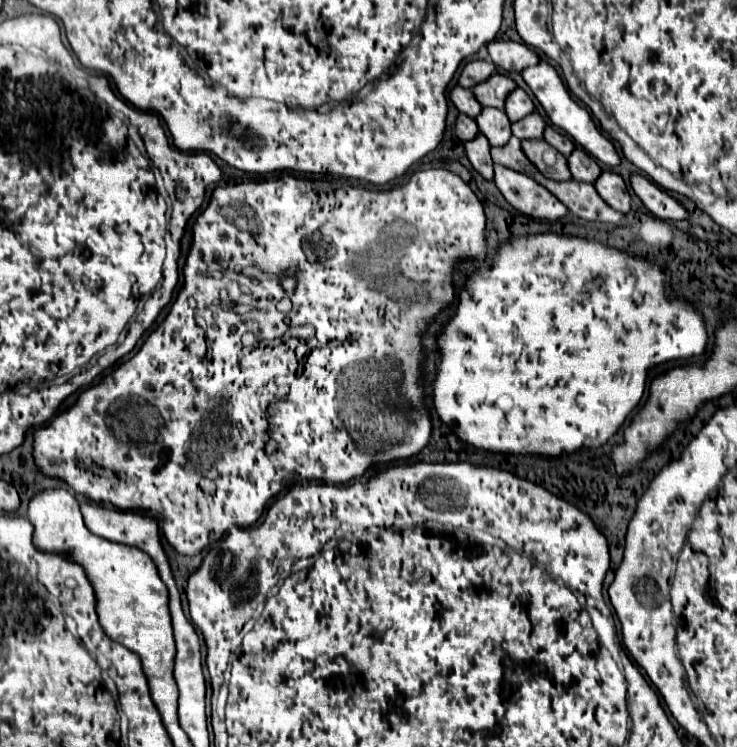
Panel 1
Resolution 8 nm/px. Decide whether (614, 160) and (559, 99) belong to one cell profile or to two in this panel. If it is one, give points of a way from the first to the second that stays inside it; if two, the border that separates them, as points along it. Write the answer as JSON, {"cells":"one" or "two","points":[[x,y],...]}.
{"cells":"one","points":[[571,119]]}

